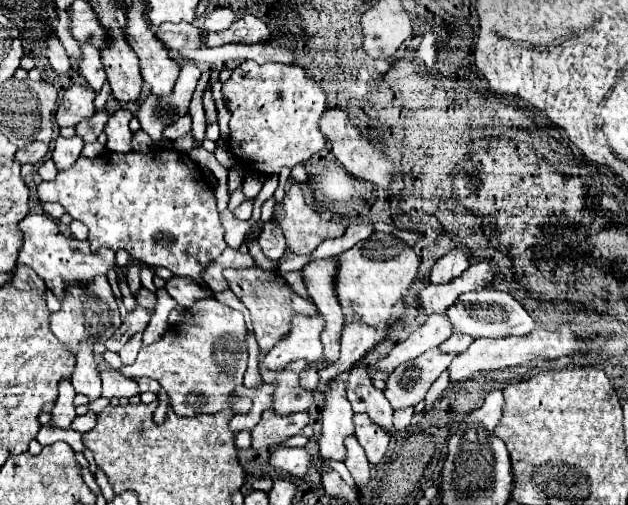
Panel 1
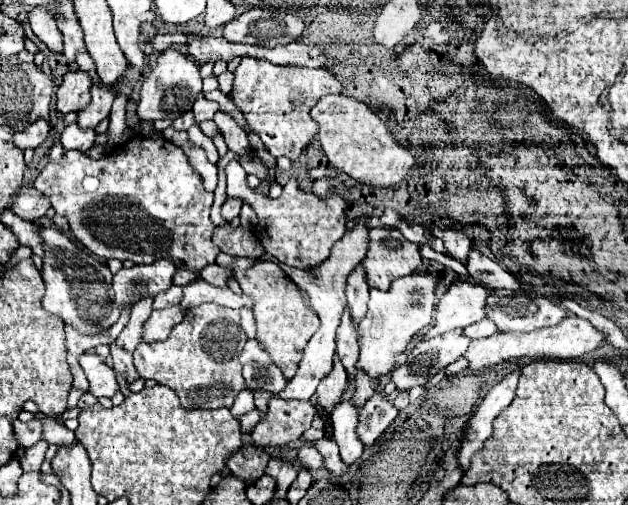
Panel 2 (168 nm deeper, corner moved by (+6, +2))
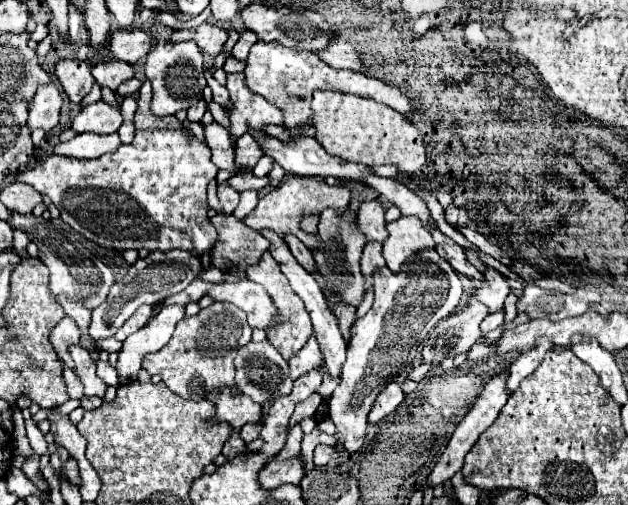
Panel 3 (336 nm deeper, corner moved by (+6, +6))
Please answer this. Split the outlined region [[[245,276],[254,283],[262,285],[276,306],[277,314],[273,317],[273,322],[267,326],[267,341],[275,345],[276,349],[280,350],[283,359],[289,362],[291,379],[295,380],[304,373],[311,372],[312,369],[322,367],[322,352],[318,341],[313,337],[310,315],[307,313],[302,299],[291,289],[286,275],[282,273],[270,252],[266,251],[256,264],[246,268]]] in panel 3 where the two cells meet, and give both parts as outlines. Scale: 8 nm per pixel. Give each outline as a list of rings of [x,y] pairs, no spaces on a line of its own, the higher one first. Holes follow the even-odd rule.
[[[266,251],[256,264],[246,268],[245,276],[254,283],[262,285],[274,302],[277,314],[273,317],[273,322],[267,326],[267,341],[270,341],[270,344],[275,345],[276,349],[280,350],[285,361],[290,362],[293,355],[296,355],[313,336],[313,324],[311,324],[310,315],[307,313],[302,299],[291,289],[286,275],[282,273],[278,263],[276,263],[269,251]]]
[[[311,336],[306,345],[293,355],[289,362],[289,375],[292,380],[301,377],[304,373],[311,372],[312,369],[323,366],[322,352],[318,341]]]

